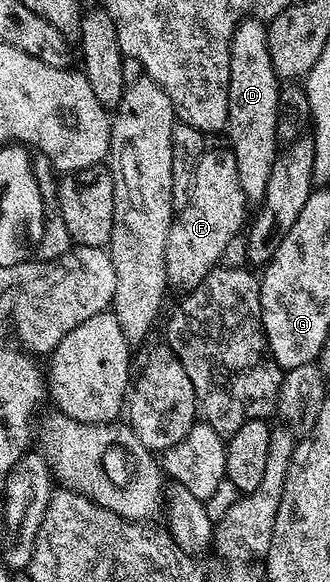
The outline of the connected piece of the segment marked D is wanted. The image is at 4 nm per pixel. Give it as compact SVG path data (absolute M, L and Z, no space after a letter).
M256 18L241 20L234 30L230 46L226 136L232 139L230 150L236 159L240 185L249 201L263 201L268 195L268 183L278 155L276 117L280 86L281 81L268 54L267 27Z

